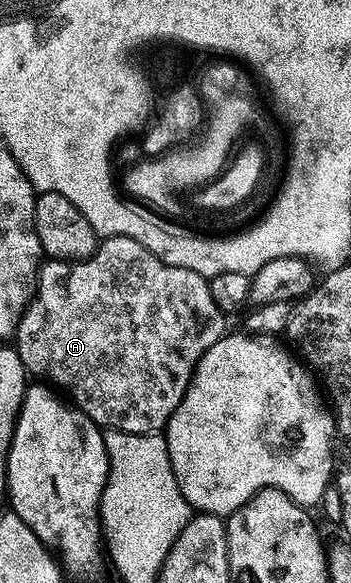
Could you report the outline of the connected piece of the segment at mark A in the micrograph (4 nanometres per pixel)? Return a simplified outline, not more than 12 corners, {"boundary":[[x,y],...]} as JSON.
{"boundary":[[144,244],[41,263],[27,375],[97,426],[165,431],[227,333]]}

